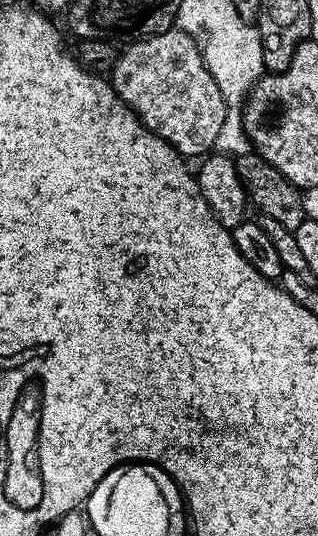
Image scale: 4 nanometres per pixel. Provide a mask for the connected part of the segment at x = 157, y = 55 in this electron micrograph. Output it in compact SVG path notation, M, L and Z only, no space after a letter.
M173 27L165 33L156 33L153 37L143 37L140 41L131 42L116 60L116 66L110 71L110 80L116 94L136 112L141 123L151 133L169 141L181 157L200 159L215 146L228 108L222 99L222 91L218 91L218 83L214 83L206 67L196 38L189 33L183 33L179 27Z

